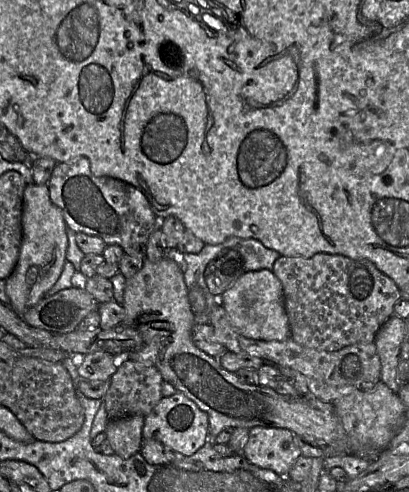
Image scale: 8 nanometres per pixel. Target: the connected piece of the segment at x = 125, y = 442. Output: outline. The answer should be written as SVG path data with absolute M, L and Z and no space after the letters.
M131 415L119 419L109 419L105 434L115 454L123 459L141 451L145 416Z

